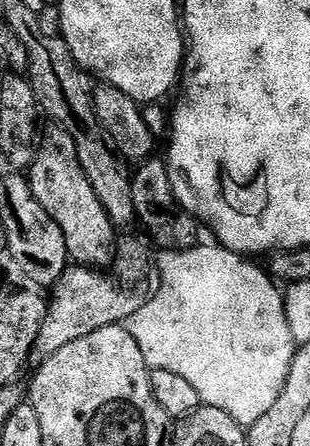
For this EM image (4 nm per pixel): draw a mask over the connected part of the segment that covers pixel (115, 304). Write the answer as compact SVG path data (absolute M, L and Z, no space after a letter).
M119 234L112 264L116 282L84 266L72 265L65 269L52 287L52 297L48 301L48 311L38 333L35 350L41 353L61 350L66 344L101 330L102 327L127 322L135 311L145 305L152 289L149 279L150 249L152 247L145 234Z

